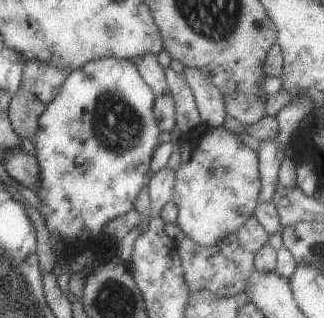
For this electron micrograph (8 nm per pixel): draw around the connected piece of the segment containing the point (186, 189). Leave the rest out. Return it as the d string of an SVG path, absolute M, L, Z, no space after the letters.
M223 125L207 127L190 145L189 161L175 172L172 201L178 209L176 222L189 239L201 247L211 247L254 215L262 189L259 155Z

